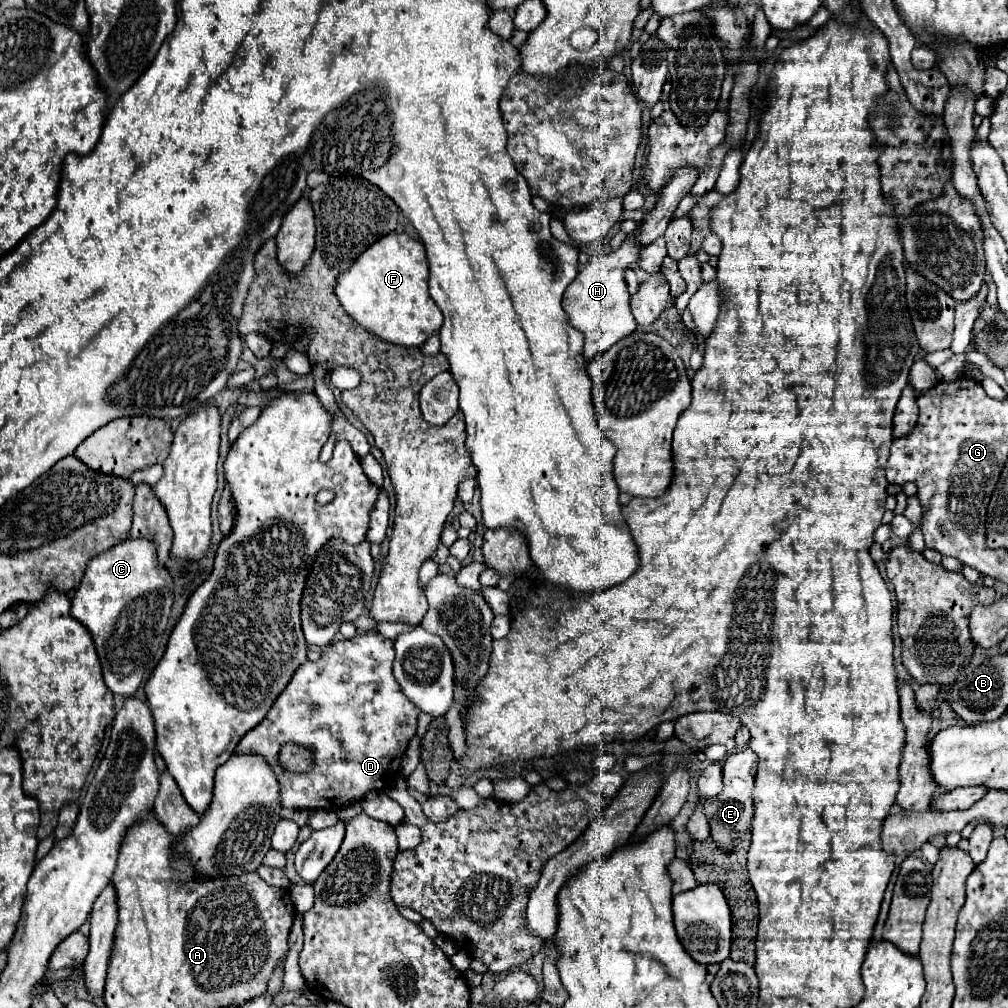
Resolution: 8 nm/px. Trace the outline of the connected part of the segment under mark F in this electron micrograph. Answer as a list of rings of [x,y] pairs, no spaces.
[[[391,234],[381,238],[355,260],[355,266],[339,276],[335,294],[345,312],[371,336],[383,342],[417,348],[443,326],[441,310],[429,296],[429,260],[419,240],[407,234]]]

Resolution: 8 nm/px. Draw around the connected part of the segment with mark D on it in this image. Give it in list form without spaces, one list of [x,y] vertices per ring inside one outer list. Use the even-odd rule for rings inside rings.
[[[377,632],[357,634],[357,638],[331,644],[329,648],[325,648],[323,656],[317,662],[307,660],[303,666],[299,666],[299,670],[295,670],[295,678],[291,678],[287,690],[283,690],[279,702],[275,702],[271,714],[267,714],[267,718],[259,726],[249,730],[241,738],[235,754],[257,754],[265,758],[267,764],[273,764],[273,772],[279,782],[279,802],[283,808],[337,810],[351,802],[359,802],[367,792],[385,790],[395,778],[401,766],[401,754],[407,748],[409,738],[416,734],[419,710],[415,710],[415,706],[411,706],[411,702],[407,702],[405,694],[399,690],[399,684],[395,682],[391,670],[393,658],[393,642],[383,638],[381,644],[381,634]],[[311,704],[319,704],[319,708],[311,710]],[[285,742],[297,742],[313,748],[317,766],[311,774],[293,774],[279,766],[277,754]]]

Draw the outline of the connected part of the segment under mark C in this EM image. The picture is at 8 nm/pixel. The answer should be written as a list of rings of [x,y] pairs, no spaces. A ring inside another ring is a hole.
[[[149,538],[123,540],[91,558],[87,564],[71,600],[71,616],[83,622],[91,632],[99,652],[103,678],[113,694],[134,695],[138,689],[131,688],[139,688],[139,672],[143,676],[145,666],[157,664],[157,652],[167,628],[171,604],[173,576],[169,568],[159,564],[157,544]]]

